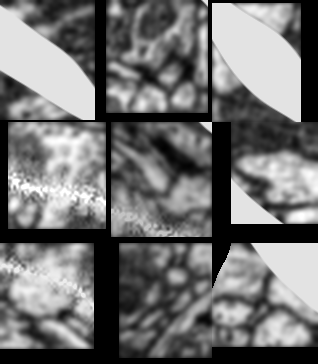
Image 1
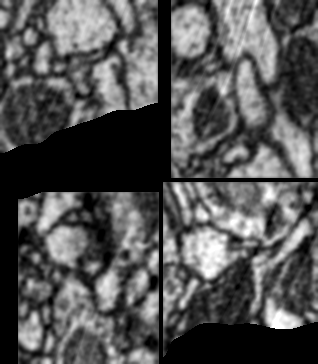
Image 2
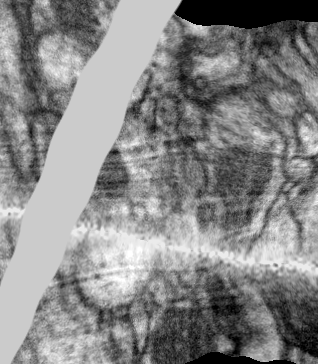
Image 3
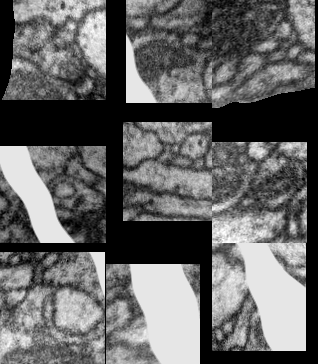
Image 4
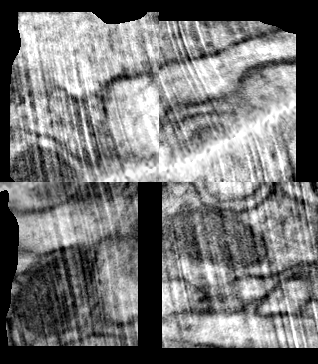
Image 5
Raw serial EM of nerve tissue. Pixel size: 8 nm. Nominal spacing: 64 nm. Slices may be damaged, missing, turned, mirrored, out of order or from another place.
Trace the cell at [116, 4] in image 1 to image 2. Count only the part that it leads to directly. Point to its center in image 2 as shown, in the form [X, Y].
[236, 153]

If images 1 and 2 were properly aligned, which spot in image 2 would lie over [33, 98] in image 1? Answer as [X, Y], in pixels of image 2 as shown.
[269, 115]

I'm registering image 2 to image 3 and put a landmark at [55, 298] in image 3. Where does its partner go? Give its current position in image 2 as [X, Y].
[142, 11]

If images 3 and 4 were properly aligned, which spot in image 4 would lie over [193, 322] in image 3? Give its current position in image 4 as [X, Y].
[222, 178]

